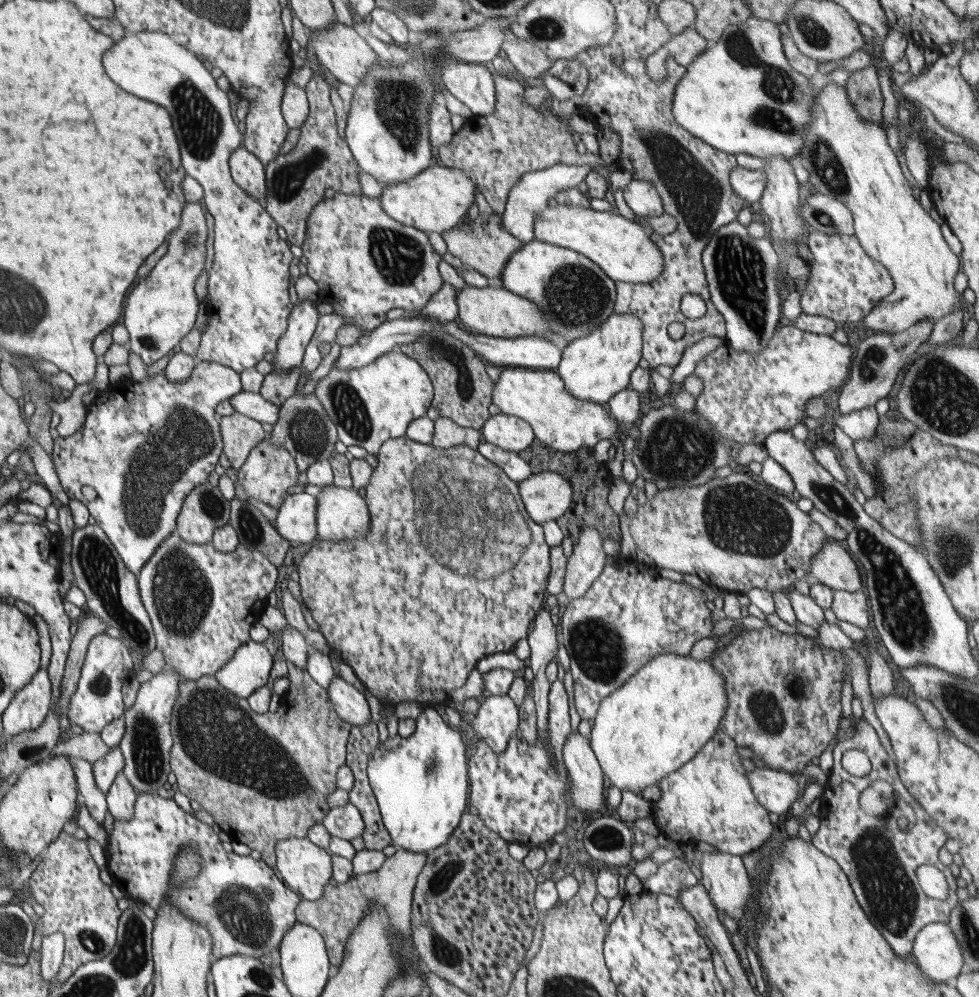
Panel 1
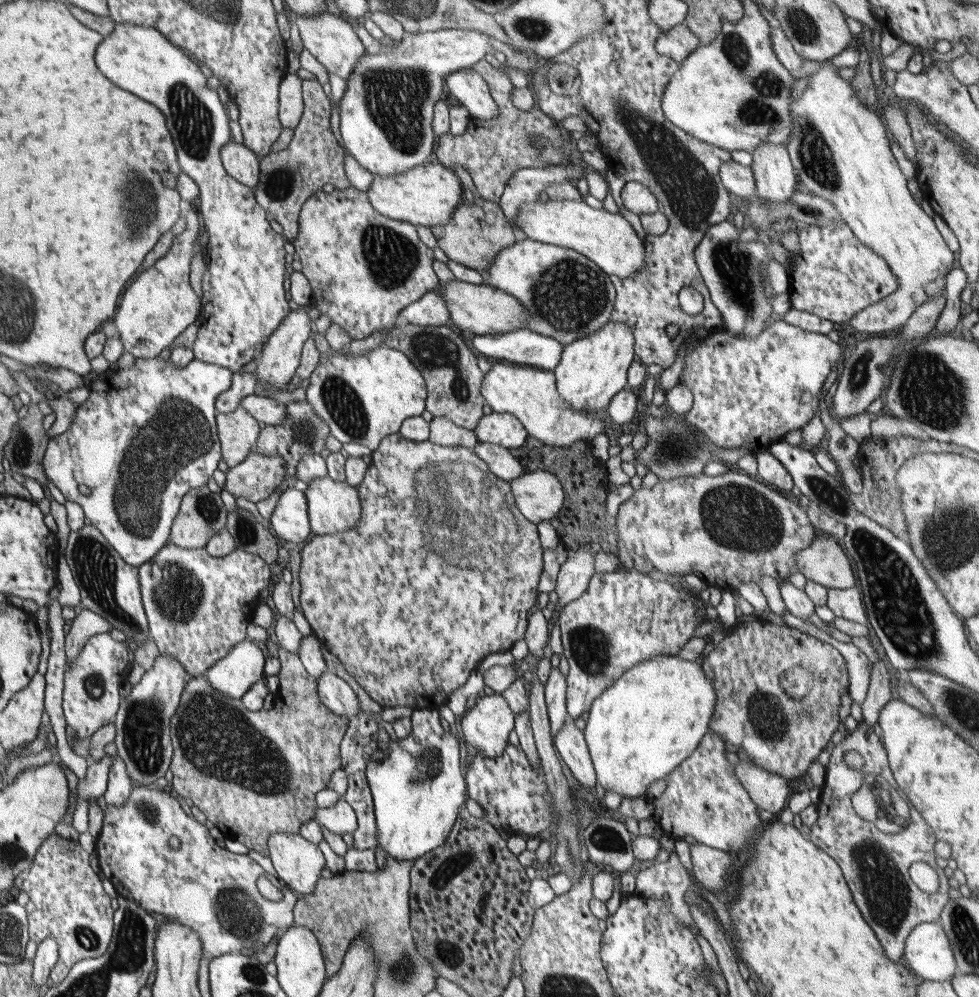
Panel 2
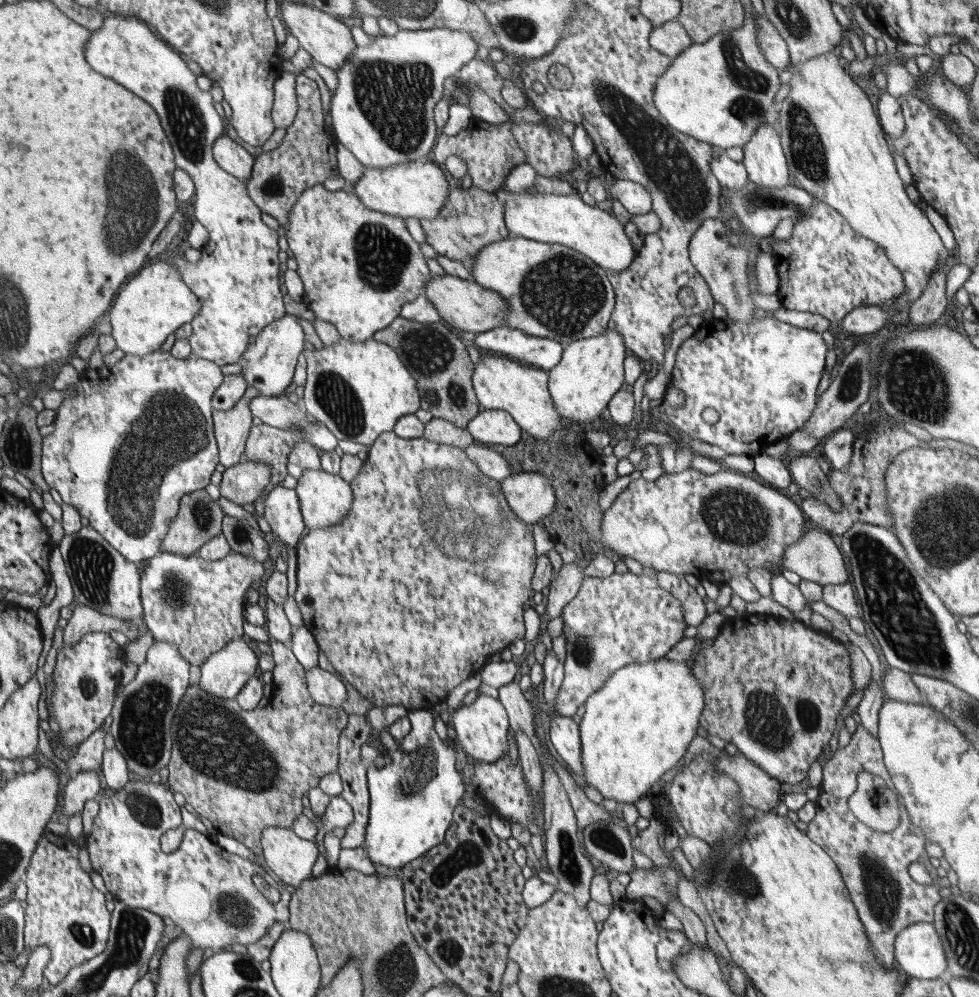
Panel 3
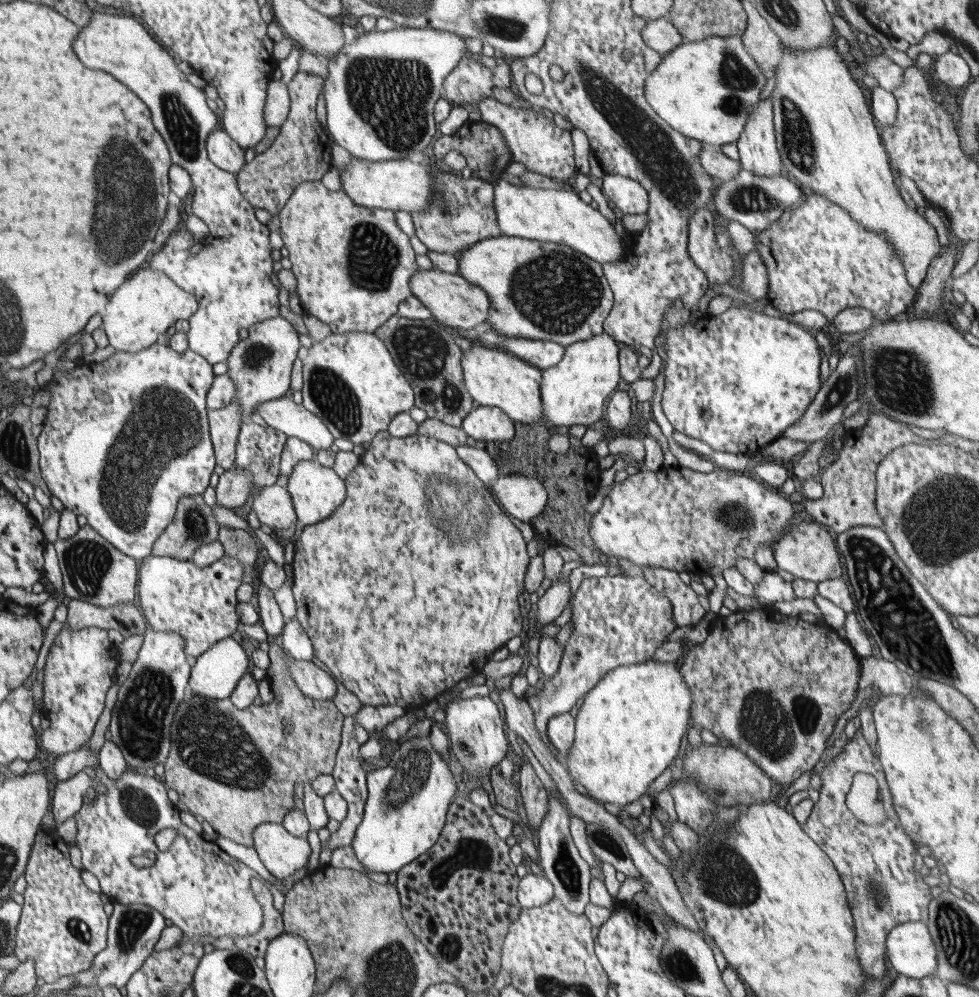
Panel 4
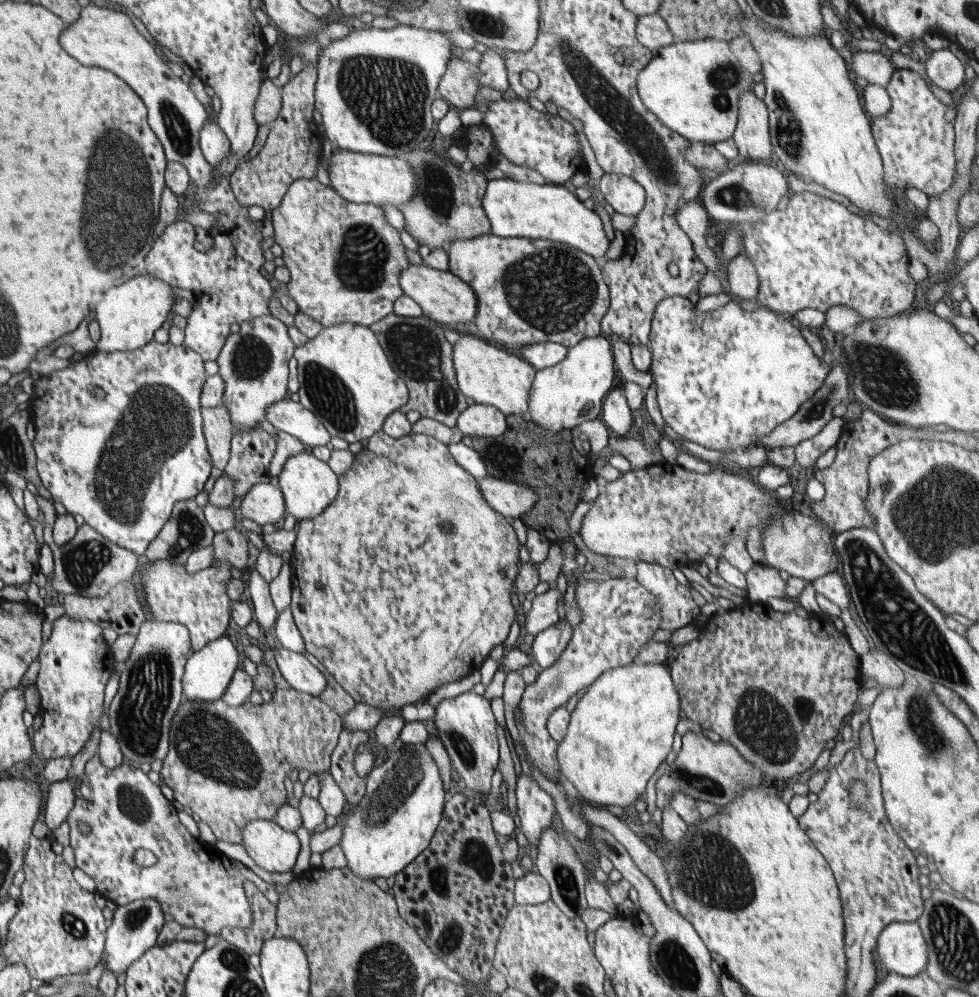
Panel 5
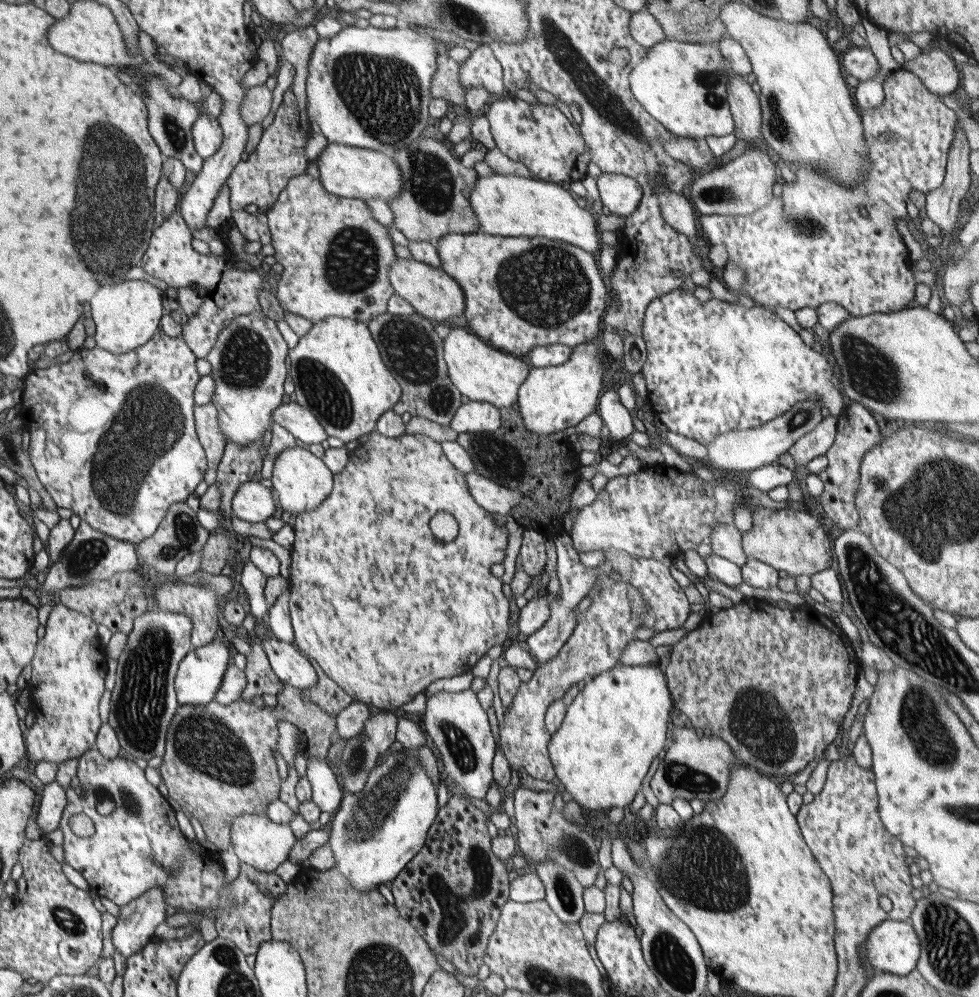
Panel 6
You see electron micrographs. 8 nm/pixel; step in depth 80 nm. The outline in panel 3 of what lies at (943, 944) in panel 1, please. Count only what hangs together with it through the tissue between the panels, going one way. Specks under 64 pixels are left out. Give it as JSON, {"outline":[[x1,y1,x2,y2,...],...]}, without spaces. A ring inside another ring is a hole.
{"outline":[[917,922,899,931,895,938,894,960,910,977,948,978,943,942,935,926,927,922]]}

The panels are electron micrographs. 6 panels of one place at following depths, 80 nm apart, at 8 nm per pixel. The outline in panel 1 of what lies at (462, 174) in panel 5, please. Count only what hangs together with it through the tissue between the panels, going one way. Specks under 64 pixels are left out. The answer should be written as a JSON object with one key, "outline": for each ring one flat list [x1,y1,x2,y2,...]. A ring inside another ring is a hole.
{"outline":[[492,214,488,218,478,215,476,220,464,218,464,223,458,222,458,226,446,233,442,233,448,252,460,259,463,267,473,269,488,278,502,279,502,271,506,263,510,261,510,255,515,250,522,249,523,243,510,233,506,233,502,225,502,215]]}

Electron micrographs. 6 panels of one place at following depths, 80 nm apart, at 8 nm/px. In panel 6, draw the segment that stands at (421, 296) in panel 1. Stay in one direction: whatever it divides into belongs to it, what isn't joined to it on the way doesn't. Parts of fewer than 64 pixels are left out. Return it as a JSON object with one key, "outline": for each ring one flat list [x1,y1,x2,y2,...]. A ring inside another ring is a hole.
{"outline":[[306,172,288,181,286,188,282,190,282,193,278,196,278,200,276,200,272,208,266,211,266,214,271,235,271,244,276,250,274,258,276,258,277,264,282,266,282,275,278,277,276,296,286,313,299,314,301,317,307,318,313,323,324,320,329,316,353,318,358,322,368,323,375,316,380,316,387,312,388,301,396,293,390,280,388,280,388,271,390,271,390,265,396,261,397,256,394,251,394,242,390,238,390,234,388,234,388,228,382,226,382,224,379,224,374,219,365,201,338,197,337,195,331,194,329,190,323,187,322,181,314,178,314,173]]}

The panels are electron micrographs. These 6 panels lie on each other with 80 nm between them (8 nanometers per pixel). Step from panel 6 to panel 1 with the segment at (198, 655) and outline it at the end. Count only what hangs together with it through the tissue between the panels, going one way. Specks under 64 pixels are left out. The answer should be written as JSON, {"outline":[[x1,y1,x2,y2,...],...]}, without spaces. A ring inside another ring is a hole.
{"outline":[[251,638,213,677,230,690,230,694,248,698,256,689,271,685,270,671,274,661,268,649]]}

